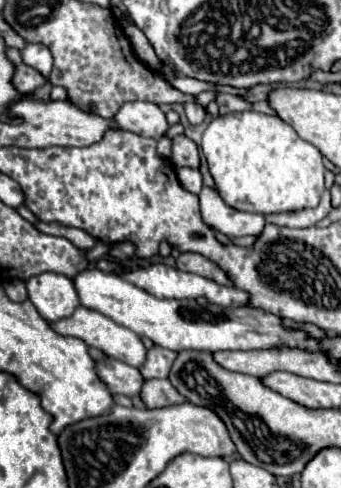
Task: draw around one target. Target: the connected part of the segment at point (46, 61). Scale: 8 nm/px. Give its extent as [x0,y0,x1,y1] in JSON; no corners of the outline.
[21,43,53,77]

